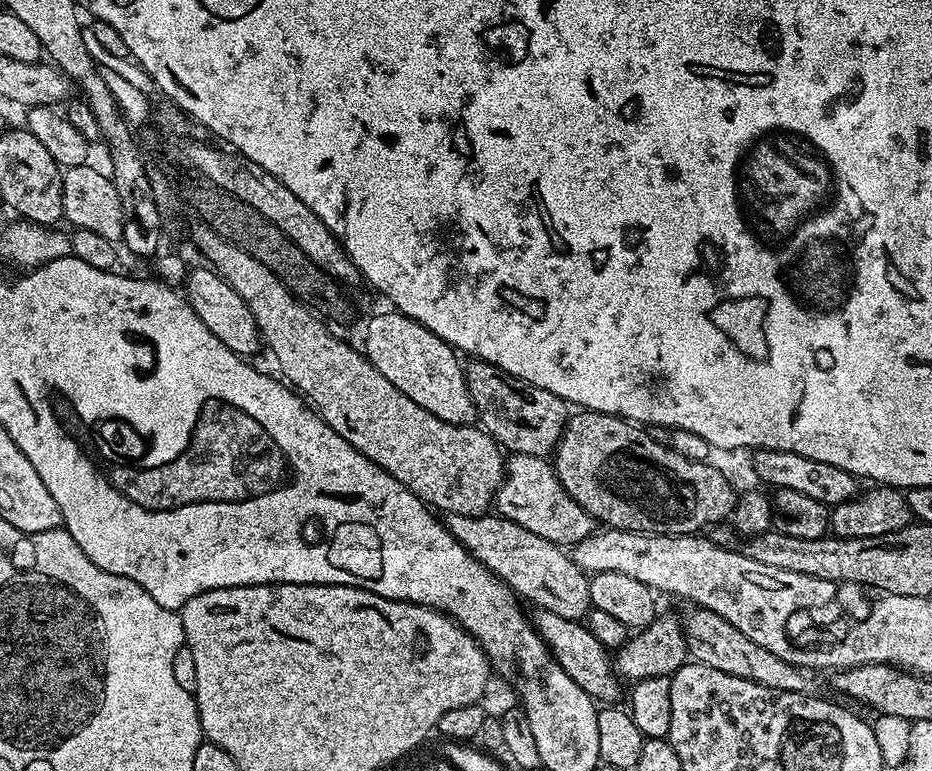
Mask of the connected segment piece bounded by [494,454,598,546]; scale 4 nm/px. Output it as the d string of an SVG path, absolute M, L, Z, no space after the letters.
M512 454L507 457L504 481L496 491L494 508L510 522L518 522L518 526L538 534L538 538L561 546L574 546L598 528L596 520L566 494L555 467L543 456Z

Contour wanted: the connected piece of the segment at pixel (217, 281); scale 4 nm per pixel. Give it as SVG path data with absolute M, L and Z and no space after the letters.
M207 266L193 267L186 281L187 290L186 304L192 309L192 315L200 319L200 324L206 326L206 330L214 334L225 348L241 358L248 358L262 348L260 327L254 322L254 314L250 314L246 302L242 302L242 294L238 294L238 290L234 290L234 286L225 282L218 273Z

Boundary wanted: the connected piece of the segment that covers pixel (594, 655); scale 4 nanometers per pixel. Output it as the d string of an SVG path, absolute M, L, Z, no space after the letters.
M536 608L534 614L536 614L534 615L536 634L544 639L544 645L548 647L549 652L558 662L558 666L566 670L566 674L574 678L574 682L582 686L582 690L590 694L593 701L619 701L616 699L620 696L622 680L614 667L613 657L609 649L604 648L602 642L594 638L594 634L590 634L587 623L570 618L558 618L558 614L550 614L550 610L545 608Z

